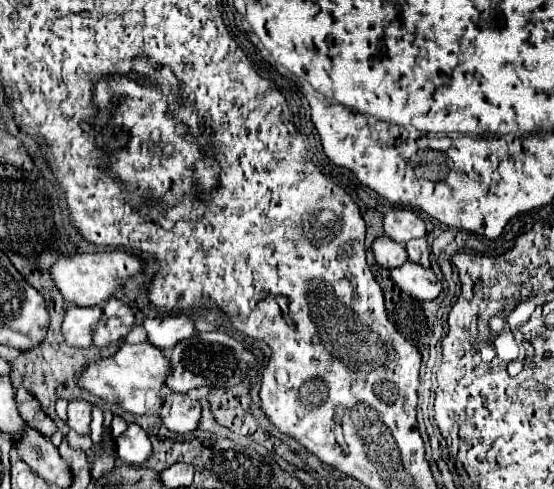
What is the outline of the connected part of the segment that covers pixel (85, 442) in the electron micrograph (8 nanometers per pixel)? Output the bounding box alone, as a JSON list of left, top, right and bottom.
[68,430,92,450]

